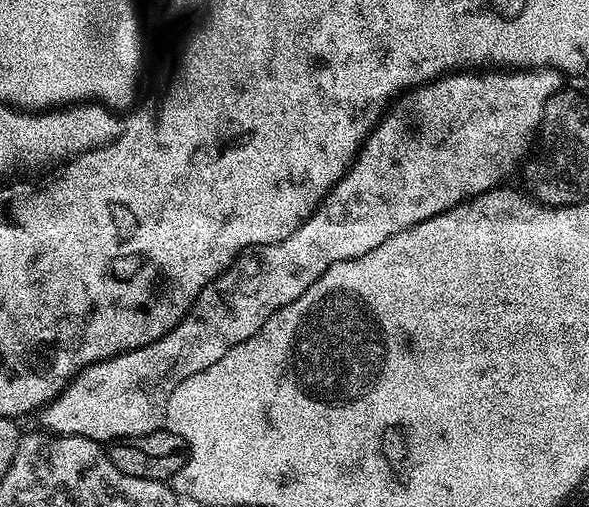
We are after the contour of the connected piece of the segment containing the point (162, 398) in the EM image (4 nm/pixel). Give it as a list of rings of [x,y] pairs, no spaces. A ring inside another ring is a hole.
[[[551,67],[514,69],[509,73],[451,73],[440,79],[435,79],[432,83],[427,83],[405,92],[385,112],[384,118],[379,122],[378,126],[371,131],[365,143],[362,144],[362,150],[359,151],[358,158],[350,164],[350,169],[346,172],[345,177],[326,194],[325,199],[322,200],[318,208],[302,222],[300,229],[296,229],[296,233],[292,233],[292,237],[280,239],[272,245],[264,245],[263,247],[256,247],[242,252],[228,270],[215,277],[200,293],[200,297],[196,297],[196,301],[190,306],[189,313],[167,335],[152,341],[152,345],[144,345],[140,349],[125,351],[122,355],[113,355],[110,359],[93,363],[85,367],[83,371],[79,371],[66,384],[65,390],[53,402],[46,404],[42,408],[40,412],[40,418],[42,418],[41,426],[49,429],[55,435],[83,435],[103,445],[109,444],[111,441],[127,439],[128,437],[140,437],[153,431],[163,430],[166,414],[168,413],[168,401],[176,393],[176,385],[180,385],[180,381],[188,381],[188,377],[200,373],[200,369],[208,369],[208,365],[216,365],[216,361],[220,361],[220,357],[224,357],[224,353],[228,353],[228,349],[248,341],[248,337],[259,334],[262,327],[269,322],[277,311],[292,305],[292,301],[299,299],[324,272],[332,269],[332,265],[336,265],[340,261],[364,257],[364,253],[372,253],[372,249],[376,249],[376,245],[384,245],[384,241],[388,241],[388,237],[396,237],[396,233],[404,233],[404,229],[412,229],[412,225],[420,225],[420,221],[428,221],[428,217],[436,217],[440,213],[452,209],[457,203],[464,202],[465,199],[474,199],[480,193],[495,190],[501,184],[498,182],[505,175],[512,174],[514,166],[516,166],[516,171],[519,164],[527,158],[528,152],[531,150],[532,144],[535,142],[542,126],[544,105],[557,91],[563,90],[564,83],[562,83],[562,79],[564,79],[563,72],[554,71]]]

